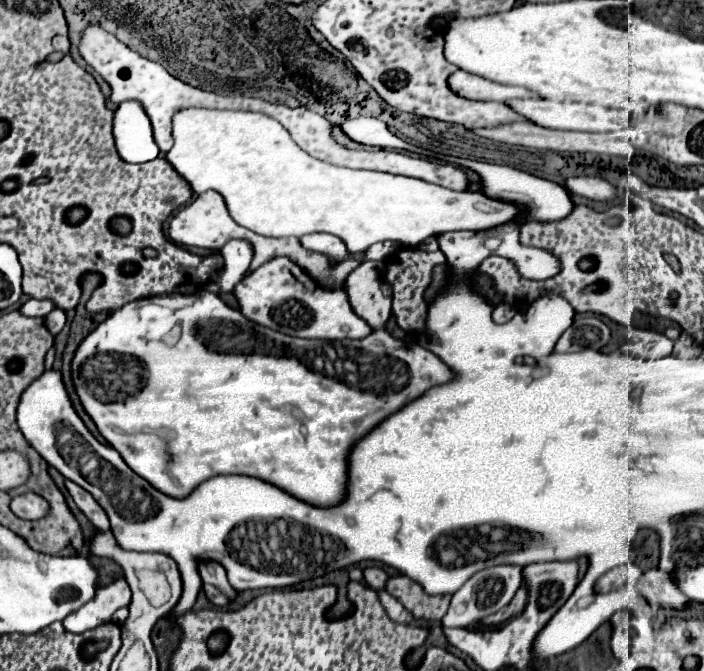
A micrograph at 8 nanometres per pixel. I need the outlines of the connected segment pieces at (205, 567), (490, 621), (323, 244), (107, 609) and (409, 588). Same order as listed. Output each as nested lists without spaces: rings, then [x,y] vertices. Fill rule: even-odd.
[[[200,562],[198,564],[198,574],[202,578],[202,582],[208,582],[212,586],[216,586],[218,590],[222,590],[230,600],[236,596],[236,592],[230,588],[228,580],[226,580],[226,570],[218,564],[218,562]]]
[[[522,586],[522,588],[516,592],[516,596],[512,598],[512,602],[510,602],[502,612],[496,612],[496,614],[492,614],[492,616],[486,616],[486,618],[482,620],[482,624],[484,624],[484,626],[498,626],[498,624],[502,624],[502,622],[508,622],[512,616],[518,616],[518,614],[524,610],[524,606],[526,606],[526,596],[528,596],[528,592],[526,592],[526,588]]]
[[[324,232],[308,234],[308,236],[302,236],[300,242],[308,250],[322,252],[322,254],[328,254],[330,258],[338,258],[340,260],[340,238],[336,238],[332,234],[324,234]]]
[[[112,582],[110,586],[98,588],[96,598],[86,602],[80,610],[68,614],[64,618],[64,628],[68,632],[84,632],[100,626],[102,622],[110,622],[116,608],[122,608],[124,602],[130,602],[130,588],[126,582]]]
[[[396,576],[390,578],[386,584],[388,594],[392,594],[408,612],[414,614],[416,620],[426,620],[426,622],[440,622],[444,614],[448,612],[450,604],[450,594],[444,596],[430,596],[426,594],[420,584],[406,576]]]

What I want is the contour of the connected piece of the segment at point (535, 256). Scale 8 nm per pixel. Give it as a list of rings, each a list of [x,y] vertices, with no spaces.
[[[516,244],[516,252],[504,258],[514,264],[516,272],[524,280],[548,280],[560,274],[562,270],[560,260],[552,252],[542,248],[532,248],[532,246],[524,248],[522,244]]]

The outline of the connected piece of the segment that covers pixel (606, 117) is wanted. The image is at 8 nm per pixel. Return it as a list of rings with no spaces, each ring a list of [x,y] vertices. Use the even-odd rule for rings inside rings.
[[[524,98],[524,100],[508,100],[508,108],[516,114],[524,116],[528,122],[550,128],[550,130],[578,130],[578,132],[610,132],[622,130],[628,124],[628,114],[616,108],[604,108],[598,104],[580,104],[580,102],[554,102],[542,98]]]

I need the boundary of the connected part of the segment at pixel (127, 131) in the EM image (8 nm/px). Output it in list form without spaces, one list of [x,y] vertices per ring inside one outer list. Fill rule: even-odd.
[[[124,100],[114,114],[114,138],[120,158],[128,164],[150,162],[160,150],[152,138],[150,120],[136,100]]]

